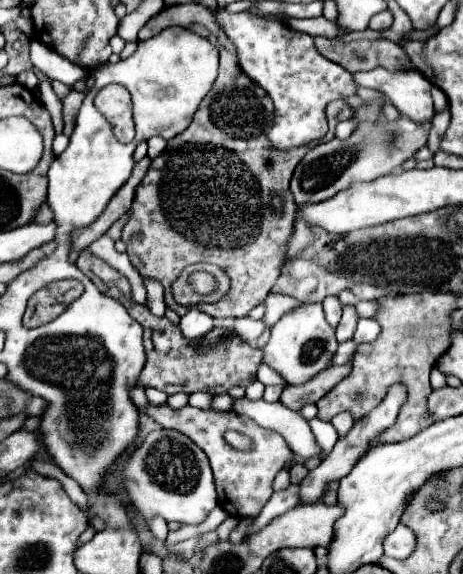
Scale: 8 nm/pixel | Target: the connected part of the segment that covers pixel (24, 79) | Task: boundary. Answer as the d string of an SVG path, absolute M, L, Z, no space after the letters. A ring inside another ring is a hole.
M33 69L26 70L16 77L17 83L33 90L38 85L38 78Z

